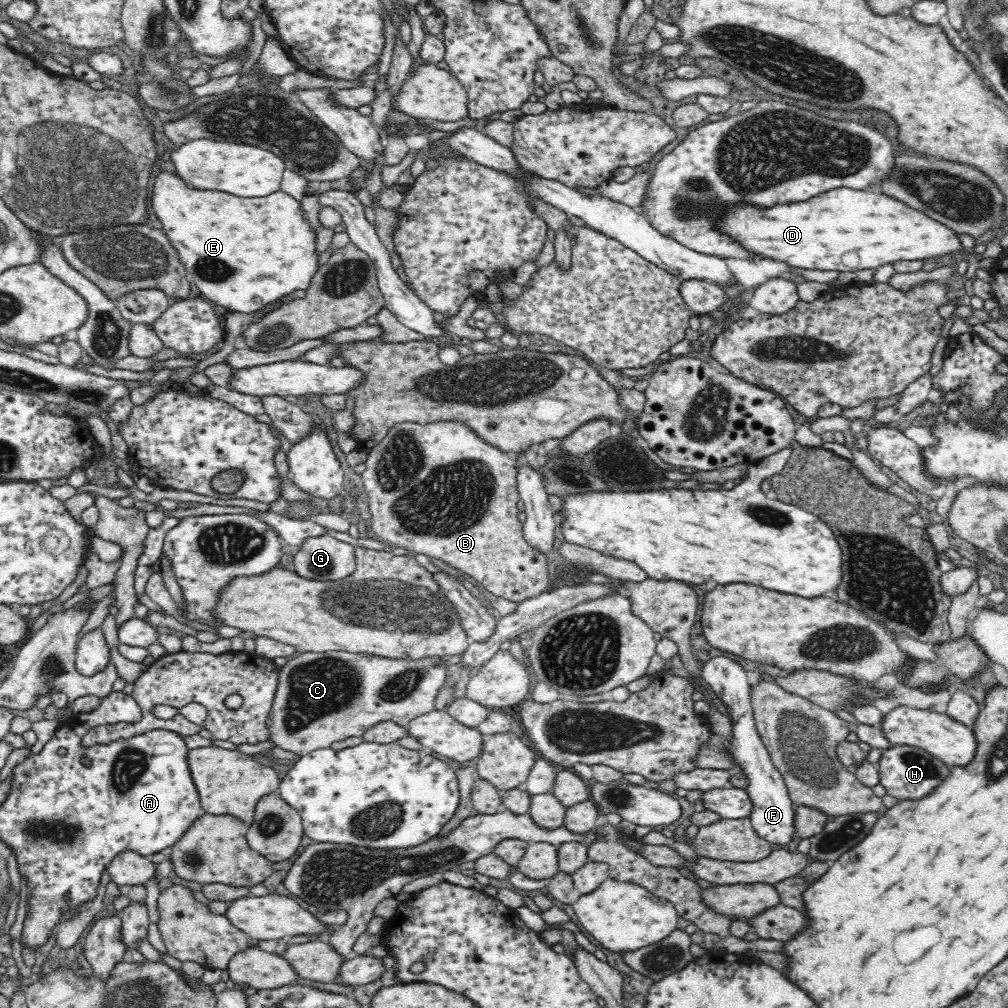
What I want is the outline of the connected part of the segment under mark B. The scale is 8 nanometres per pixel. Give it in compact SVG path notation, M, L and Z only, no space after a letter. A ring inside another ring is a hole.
M438 420L438 422L430 422L430 424L400 422L394 424L386 432L386 436L374 448L371 448L364 464L366 469L361 476L362 481L364 481L364 494L368 496L372 531L388 548L402 547L412 551L412 553L424 554L430 559L443 561L468 579L484 586L494 596L502 596L502 598L512 600L512 602L519 603L523 600L537 597L543 592L548 592L551 576L548 575L547 556L542 552L533 550L528 545L528 542L524 539L523 525L518 520L518 513L520 512L518 510L518 502L521 499L517 490L516 454L514 452L504 452L488 444L461 420Z

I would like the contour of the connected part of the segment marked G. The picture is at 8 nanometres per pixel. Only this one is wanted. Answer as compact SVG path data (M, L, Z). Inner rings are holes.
M310 536L294 555L295 573L322 582L346 579L354 570L355 548L332 536Z

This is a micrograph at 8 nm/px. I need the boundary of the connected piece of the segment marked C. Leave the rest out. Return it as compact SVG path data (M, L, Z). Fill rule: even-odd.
M342 651L302 653L301 656L287 660L286 665L279 670L279 683L267 718L270 740L278 748L304 756L316 748L328 748L332 742L350 736L363 736L366 730L384 720L393 720L408 728L411 720L435 709L436 696L444 686L446 668L444 659L440 657L414 661Z

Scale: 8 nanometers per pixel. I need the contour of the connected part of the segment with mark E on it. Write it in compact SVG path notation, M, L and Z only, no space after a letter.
M166 171L156 177L153 189L153 208L166 230L165 235L178 251L189 282L194 283L209 302L244 314L254 313L295 290L310 288L320 266L320 253L316 250L316 233L301 205L300 200L282 189L256 198L192 189L178 175Z

